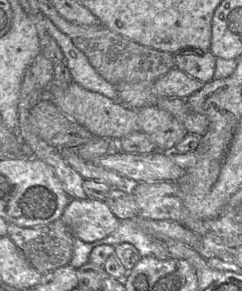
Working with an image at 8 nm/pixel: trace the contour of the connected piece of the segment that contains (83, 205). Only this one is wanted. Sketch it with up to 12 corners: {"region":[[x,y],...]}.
{"region":[[70,199],[60,219],[86,243],[120,223],[104,201]]}

